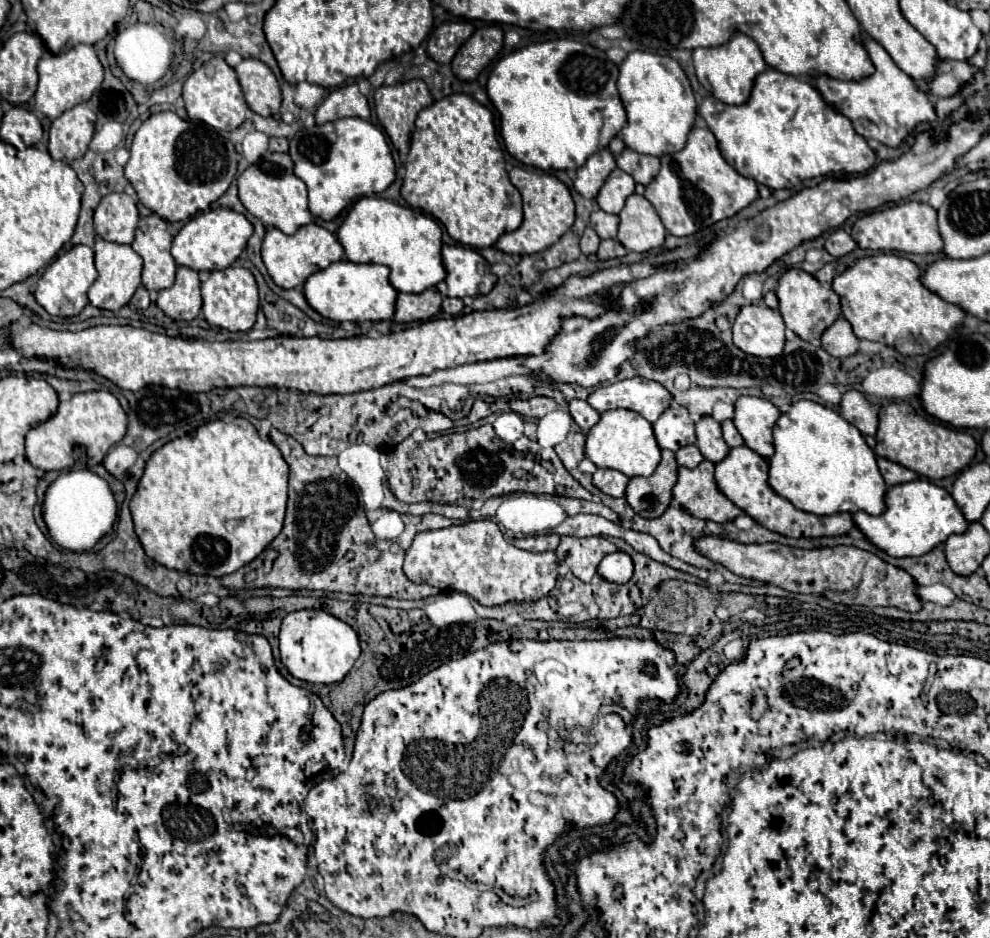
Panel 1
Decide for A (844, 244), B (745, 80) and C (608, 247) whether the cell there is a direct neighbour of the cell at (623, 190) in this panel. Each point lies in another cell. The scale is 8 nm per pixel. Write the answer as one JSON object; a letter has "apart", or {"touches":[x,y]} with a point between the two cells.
{"A":"apart","B":"apart","C":"apart"}

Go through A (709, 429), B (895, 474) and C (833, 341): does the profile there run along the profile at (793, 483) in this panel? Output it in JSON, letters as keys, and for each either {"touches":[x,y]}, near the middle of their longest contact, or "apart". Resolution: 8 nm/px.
{"A":"apart","B":{"touches":[880,472]},"C":"apart"}

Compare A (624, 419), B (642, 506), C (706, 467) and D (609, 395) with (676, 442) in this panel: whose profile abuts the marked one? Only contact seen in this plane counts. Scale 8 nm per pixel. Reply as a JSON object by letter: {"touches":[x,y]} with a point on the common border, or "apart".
{"A":{"touches":[655,437]},"B":{"touches":[669,449]},"C":"apart","D":{"touches":[662,413]}}

